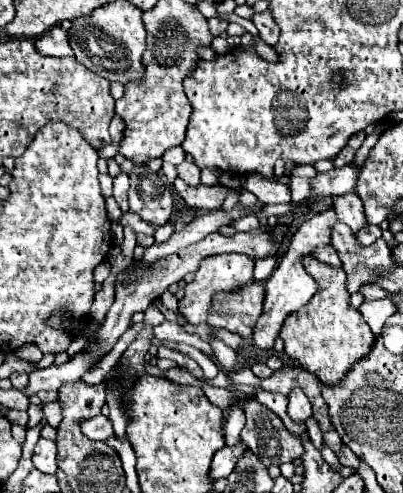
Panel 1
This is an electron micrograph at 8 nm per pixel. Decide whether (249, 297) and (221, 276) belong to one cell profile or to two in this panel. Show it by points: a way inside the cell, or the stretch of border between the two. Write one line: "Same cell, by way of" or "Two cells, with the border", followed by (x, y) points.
Two cells, with the border (207, 323), (208, 316), (211, 310), (211, 305), (216, 294), (219, 294), (220, 292), (239, 292), (240, 290), (247, 288), (251, 283), (255, 282)

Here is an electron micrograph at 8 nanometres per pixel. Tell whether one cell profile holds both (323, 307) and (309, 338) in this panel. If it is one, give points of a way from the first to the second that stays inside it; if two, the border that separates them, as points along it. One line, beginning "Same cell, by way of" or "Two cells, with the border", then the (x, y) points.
Same cell, by way of (316, 334)

